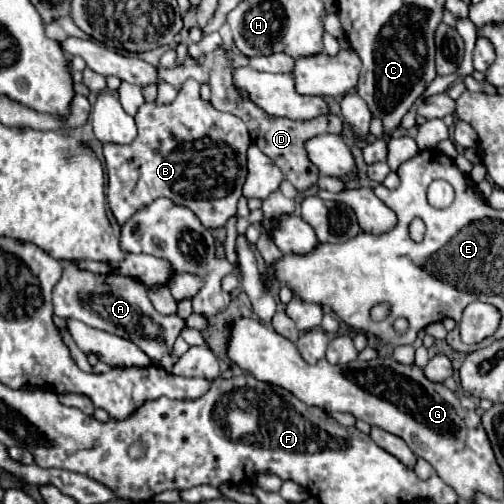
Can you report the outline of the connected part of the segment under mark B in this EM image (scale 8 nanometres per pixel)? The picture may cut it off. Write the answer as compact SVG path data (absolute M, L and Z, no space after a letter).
M187 79L173 103L143 103L135 115L139 129L137 139L131 145L103 145L109 175L107 201L121 227L125 225L125 219L133 217L137 211L141 211L141 207L153 203L153 199L159 197L167 197L177 205L189 207L205 227L223 227L231 217L237 215L237 203L241 199L241 189L245 183L245 163L247 149L251 147L251 137L239 117L217 111L209 101L203 101L199 87L201 83L197 83L195 79Z

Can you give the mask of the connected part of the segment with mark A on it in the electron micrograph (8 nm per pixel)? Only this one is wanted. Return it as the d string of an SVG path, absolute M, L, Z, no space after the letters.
M73 261L63 265L63 277L53 287L53 311L63 319L79 319L89 327L103 329L133 341L163 369L169 369L175 363L171 345L185 325L177 315L157 313L151 299L147 297L147 291L141 283L137 283L137 279L129 279L125 275L101 277L87 269L81 269Z

